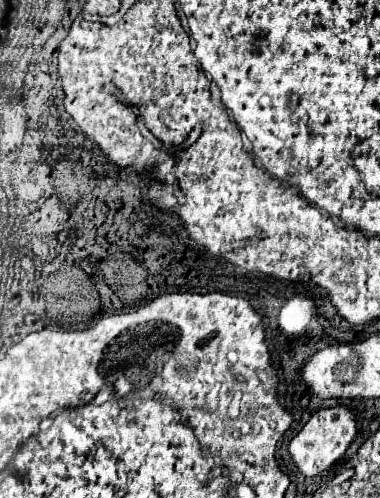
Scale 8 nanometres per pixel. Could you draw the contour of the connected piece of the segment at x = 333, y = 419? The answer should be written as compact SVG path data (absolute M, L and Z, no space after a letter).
M344 406L322 408L292 438L292 442L288 446L290 458L296 464L296 468L300 470L300 474L304 474L304 476L318 476L320 472L324 472L328 466L332 466L346 452L346 448L354 440L356 432L358 432L356 418L354 418L354 414L348 408L344 408Z

